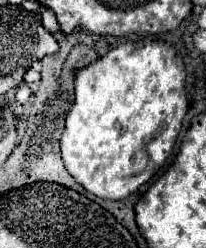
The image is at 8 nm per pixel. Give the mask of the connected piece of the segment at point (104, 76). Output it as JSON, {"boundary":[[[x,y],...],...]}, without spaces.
{"boundary":[[[139,40],[113,48],[75,76],[75,102],[61,136],[67,172],[103,200],[135,194],[171,156],[187,106],[185,68],[169,44]]]}

